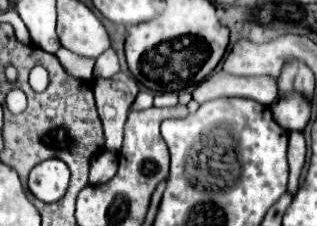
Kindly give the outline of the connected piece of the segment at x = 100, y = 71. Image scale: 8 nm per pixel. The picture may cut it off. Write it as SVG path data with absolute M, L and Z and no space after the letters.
M108 49L106 53L102 53L98 59L96 59L96 65L94 65L94 77L112 77L120 71L120 65L118 65L118 57L114 53L114 49Z

